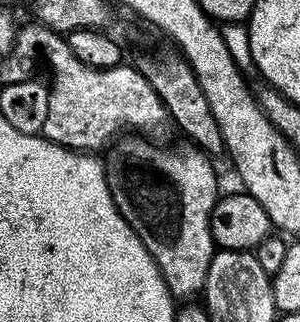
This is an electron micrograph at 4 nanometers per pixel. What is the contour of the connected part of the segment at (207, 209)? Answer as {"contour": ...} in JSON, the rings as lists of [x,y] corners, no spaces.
{"contour":[[[129,134],[126,140],[118,139],[117,152],[113,152],[109,156],[109,160],[104,161],[105,177],[109,183],[109,189],[111,190],[111,198],[115,202],[115,206],[119,210],[119,214],[123,214],[123,218],[131,226],[131,230],[135,230],[137,237],[143,242],[143,246],[151,254],[151,258],[159,266],[161,276],[165,280],[165,285],[169,291],[170,296],[176,298],[181,302],[189,302],[194,299],[193,296],[202,291],[205,287],[205,279],[207,278],[207,270],[211,266],[211,258],[215,251],[215,245],[213,242],[213,235],[211,234],[211,210],[216,206],[219,199],[219,191],[217,192],[217,172],[213,169],[213,164],[208,155],[202,152],[200,148],[194,146],[189,142],[180,142],[174,148],[160,148],[157,144],[152,144],[149,140],[144,140],[144,135],[141,134]]]}

